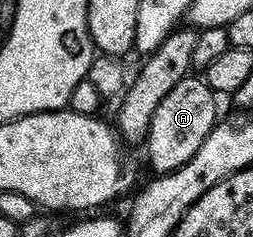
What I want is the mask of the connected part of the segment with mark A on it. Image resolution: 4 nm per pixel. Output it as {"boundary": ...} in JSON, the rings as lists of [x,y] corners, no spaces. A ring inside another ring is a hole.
{"boundary":[[[199,76],[182,78],[177,84],[173,84],[173,88],[169,88],[165,100],[161,100],[157,112],[153,114],[145,139],[147,158],[156,175],[172,174],[174,170],[180,170],[186,162],[193,160],[197,148],[205,144],[209,132],[217,124],[215,99],[217,94]]]}

